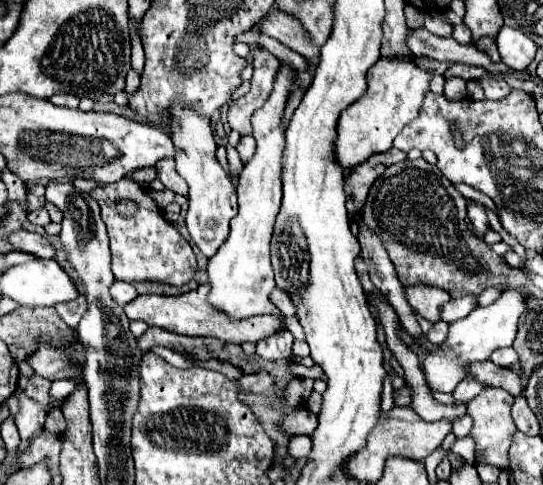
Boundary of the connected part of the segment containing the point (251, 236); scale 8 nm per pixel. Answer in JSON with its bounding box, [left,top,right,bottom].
[207,65,305,339]

